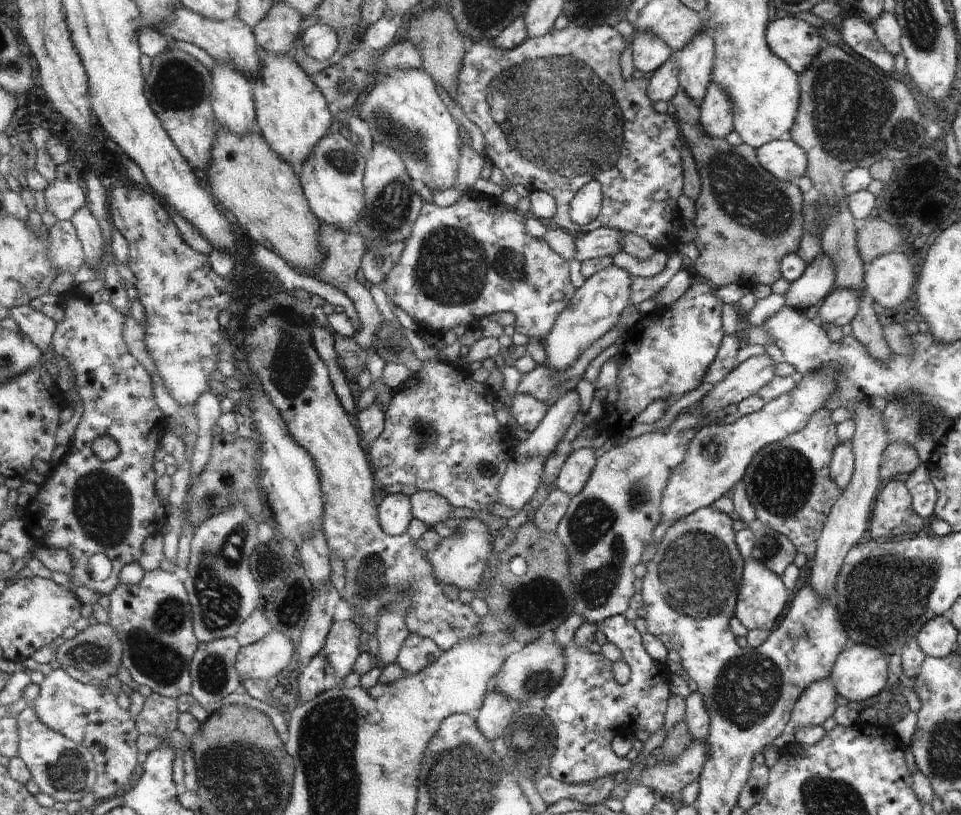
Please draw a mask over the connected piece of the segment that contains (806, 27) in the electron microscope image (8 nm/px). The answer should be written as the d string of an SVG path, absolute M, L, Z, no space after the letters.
M779 18L779 20L768 22L764 38L769 51L795 75L801 75L809 67L823 45L819 44L819 36L817 36L815 28L801 20L795 20L795 18Z

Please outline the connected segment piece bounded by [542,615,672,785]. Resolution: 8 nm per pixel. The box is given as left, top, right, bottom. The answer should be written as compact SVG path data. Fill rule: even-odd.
M616 615L597 627L602 631L607 639L621 651L629 667L632 669L632 676L627 685L619 685L614 679L613 663L607 660L607 656L596 653L593 654L587 646L570 645L564 648L566 661L566 672L564 680L553 690L552 694L544 700L542 706L545 714L557 734L556 752L553 756L553 763L550 765L549 775L556 780L571 785L590 784L594 781L602 780L606 777L615 776L619 772L627 772L631 768L631 762L627 758L619 757L611 750L613 740L623 734L625 737L634 738L639 732L647 732L649 735L661 731L665 724L665 714L667 714L667 702L671 698L671 684L669 676L671 670L666 663L655 662L641 640L639 630L635 628L624 615Z

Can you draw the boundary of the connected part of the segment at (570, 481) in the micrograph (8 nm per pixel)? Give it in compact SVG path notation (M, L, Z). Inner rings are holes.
M581 448L573 451L557 478L556 488L571 498L578 496L591 479L597 462L593 449Z

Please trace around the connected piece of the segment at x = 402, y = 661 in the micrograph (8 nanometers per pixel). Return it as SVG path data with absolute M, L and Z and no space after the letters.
M412 634L401 650L398 664L408 676L412 676L437 663L442 654L440 646L433 640Z

